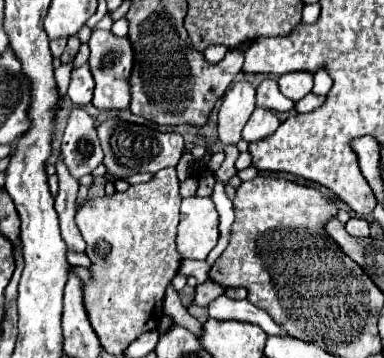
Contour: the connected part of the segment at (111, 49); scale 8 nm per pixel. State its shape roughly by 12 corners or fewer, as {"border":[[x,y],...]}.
{"border":[[92,30],[92,106],[128,108],[128,38]]}

